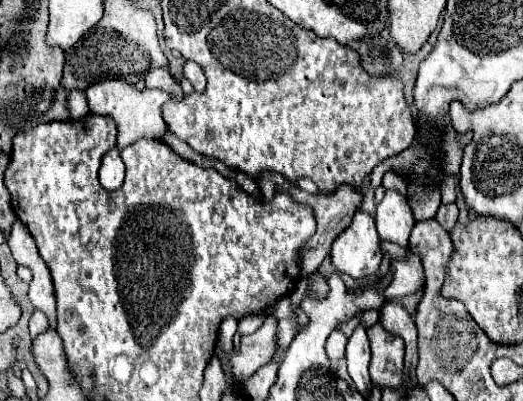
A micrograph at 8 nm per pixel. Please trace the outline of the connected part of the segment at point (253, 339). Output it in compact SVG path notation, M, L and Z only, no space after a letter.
M267 316L265 324L255 334L241 336L239 354L237 348L225 352L221 350L221 346L217 346L219 360L231 364L231 372L237 382L243 382L245 378L253 376L263 364L271 360L271 356L275 354L275 328L277 320L273 316Z

